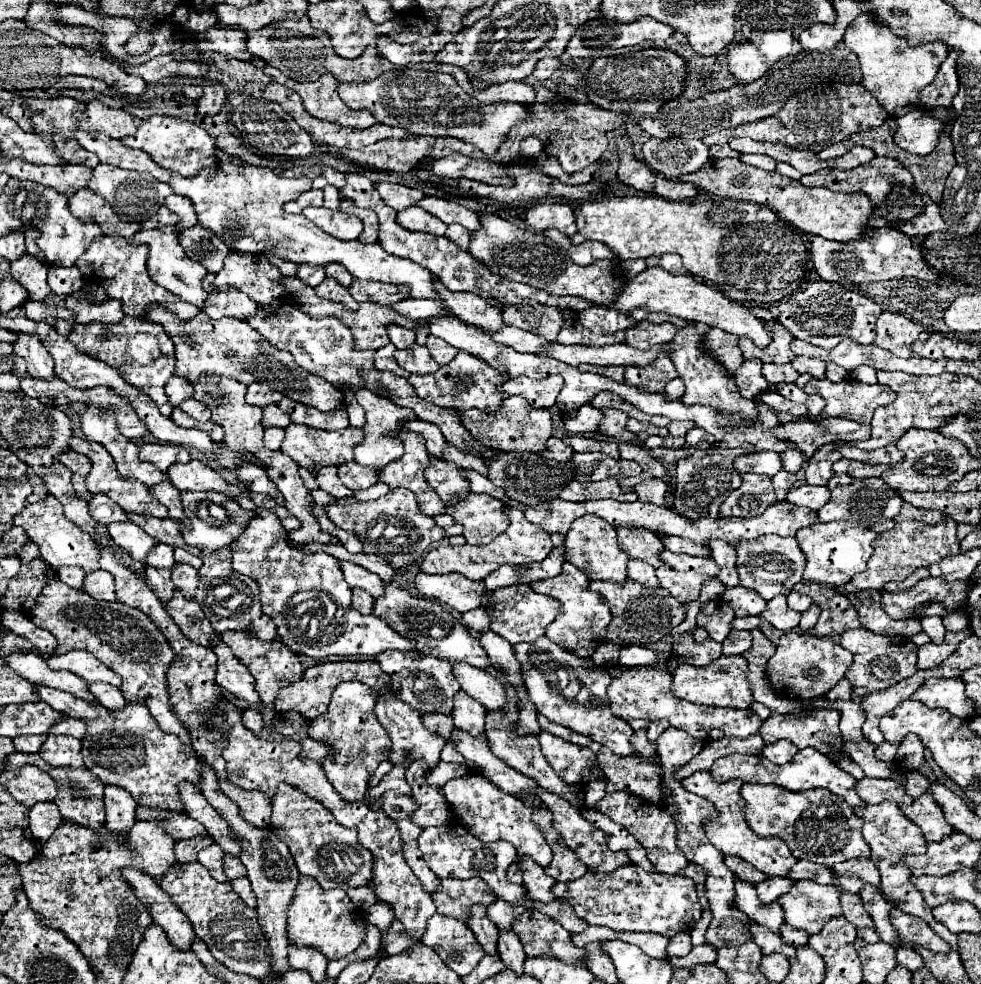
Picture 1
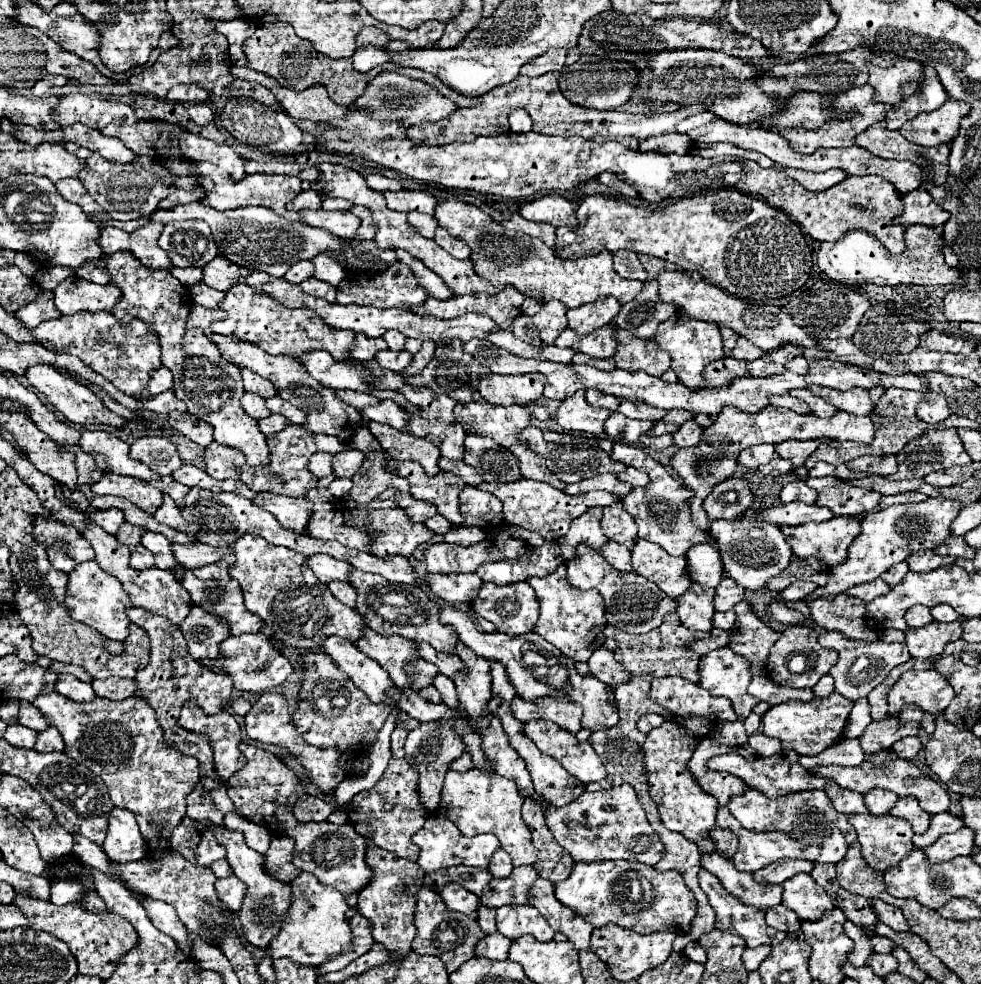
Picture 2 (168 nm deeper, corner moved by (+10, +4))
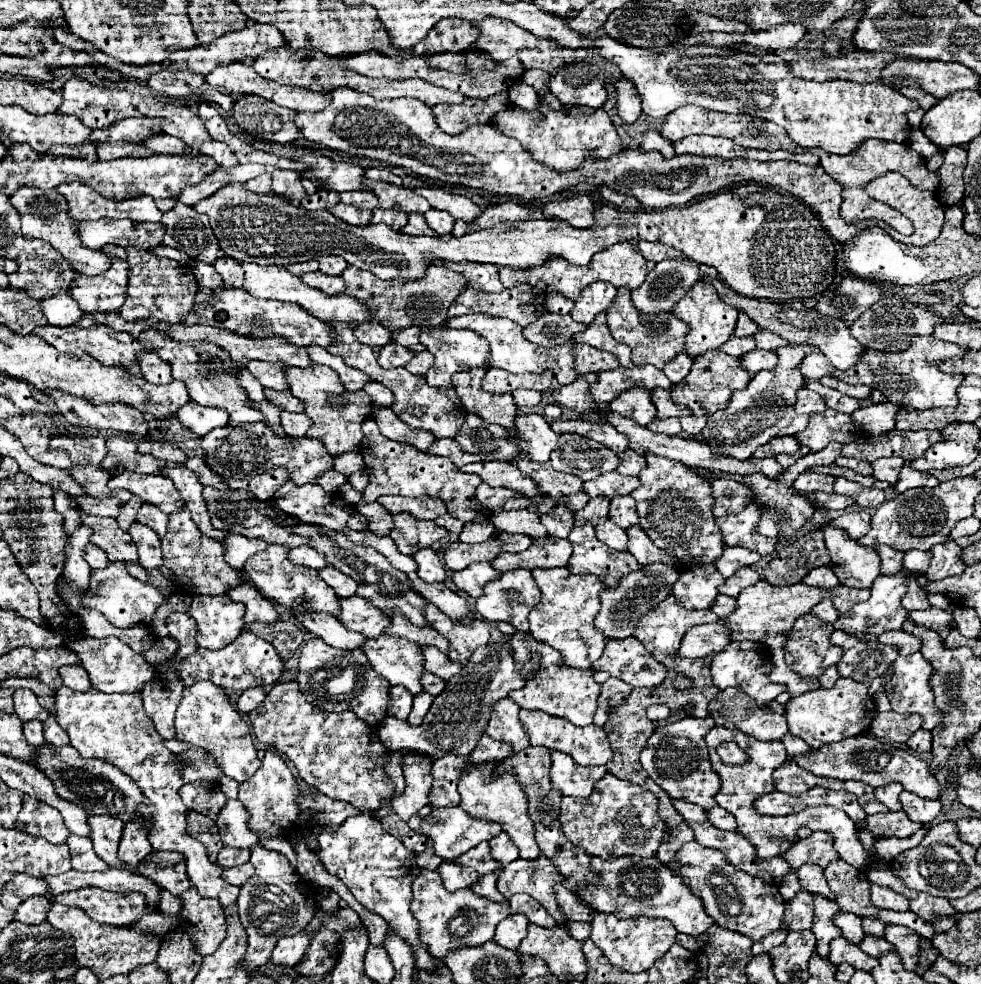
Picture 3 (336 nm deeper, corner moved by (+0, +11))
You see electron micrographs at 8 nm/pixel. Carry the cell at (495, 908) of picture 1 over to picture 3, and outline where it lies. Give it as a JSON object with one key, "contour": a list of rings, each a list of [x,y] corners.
{"contour":[[[547,856],[537,860],[515,860],[507,864],[497,880],[499,892],[509,900],[513,894],[525,892],[533,896],[555,918],[557,924],[567,924],[569,918],[559,910],[555,898],[555,884],[561,884],[563,876]]]}

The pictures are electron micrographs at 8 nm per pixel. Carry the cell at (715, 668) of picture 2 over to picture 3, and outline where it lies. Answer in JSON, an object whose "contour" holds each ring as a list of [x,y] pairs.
{"contour":[[[731,642],[723,652],[713,656],[711,662],[711,676],[713,676],[713,684],[719,690],[725,690],[729,686],[743,690],[745,694],[753,696],[757,700],[757,704],[769,704],[771,700],[775,700],[781,692],[785,692],[787,688],[783,684],[775,684],[769,680],[769,672],[771,672],[773,664],[769,660],[769,648],[757,644],[757,642]]]}

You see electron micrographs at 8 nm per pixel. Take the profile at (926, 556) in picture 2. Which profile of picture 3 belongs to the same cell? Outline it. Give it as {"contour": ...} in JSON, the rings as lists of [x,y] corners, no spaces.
{"contour":[[[909,550],[905,552],[905,568],[911,572],[925,572],[929,568],[931,552],[927,550]]]}

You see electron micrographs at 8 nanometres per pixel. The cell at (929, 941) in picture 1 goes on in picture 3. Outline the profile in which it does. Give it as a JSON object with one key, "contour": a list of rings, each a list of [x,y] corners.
{"contour":[[[871,884],[871,900],[875,908],[881,910],[909,910],[909,900],[891,888],[881,888],[879,884]]]}

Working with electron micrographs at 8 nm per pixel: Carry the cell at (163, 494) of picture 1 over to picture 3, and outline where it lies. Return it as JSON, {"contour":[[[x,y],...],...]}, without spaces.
{"contour":[[[187,508],[169,516],[167,534],[161,538],[161,550],[165,566],[177,576],[189,594],[227,594],[231,588],[241,584],[241,570],[231,568],[223,560],[223,546],[213,538],[207,538],[193,524]]]}

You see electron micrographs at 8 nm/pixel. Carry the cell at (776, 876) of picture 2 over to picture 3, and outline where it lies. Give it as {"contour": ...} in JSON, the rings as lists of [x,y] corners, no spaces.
{"contour":[[[813,832],[809,838],[793,844],[783,856],[795,870],[807,862],[827,868],[829,862],[839,858],[839,854],[833,848],[833,836],[829,836],[829,832]]]}

